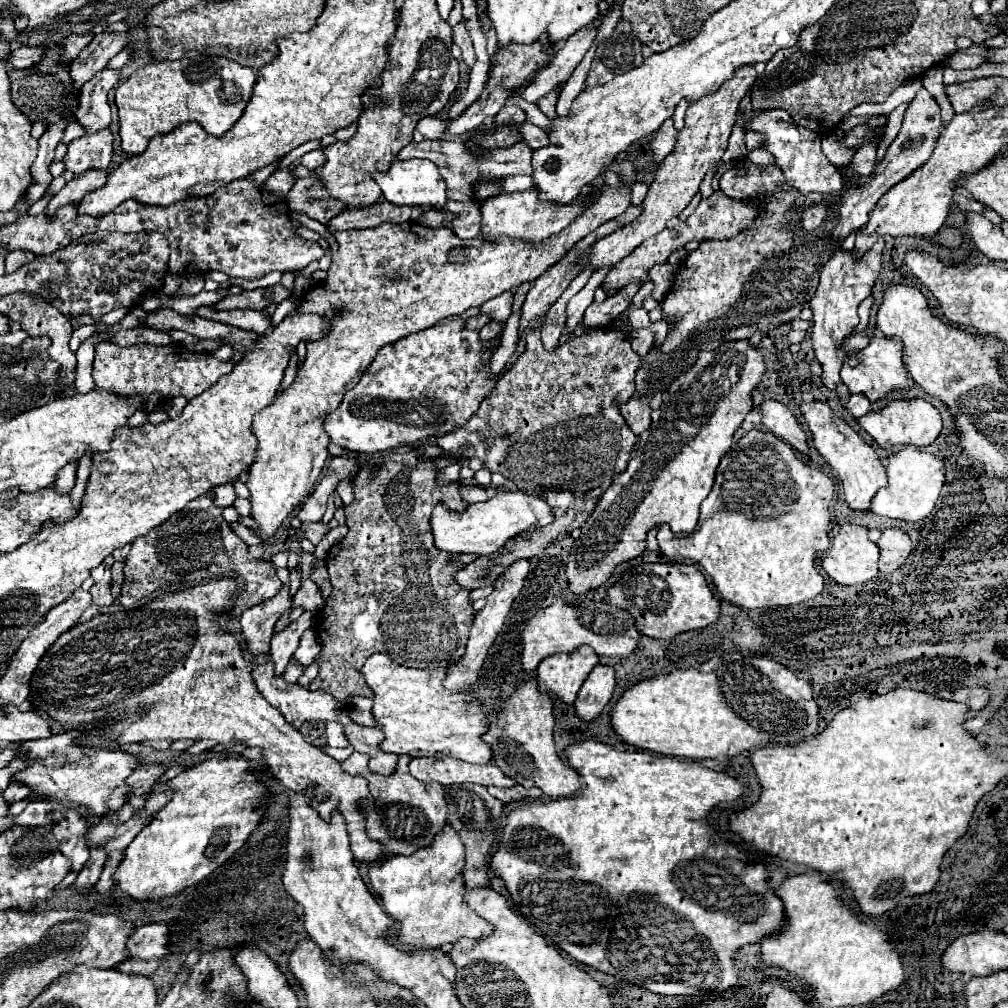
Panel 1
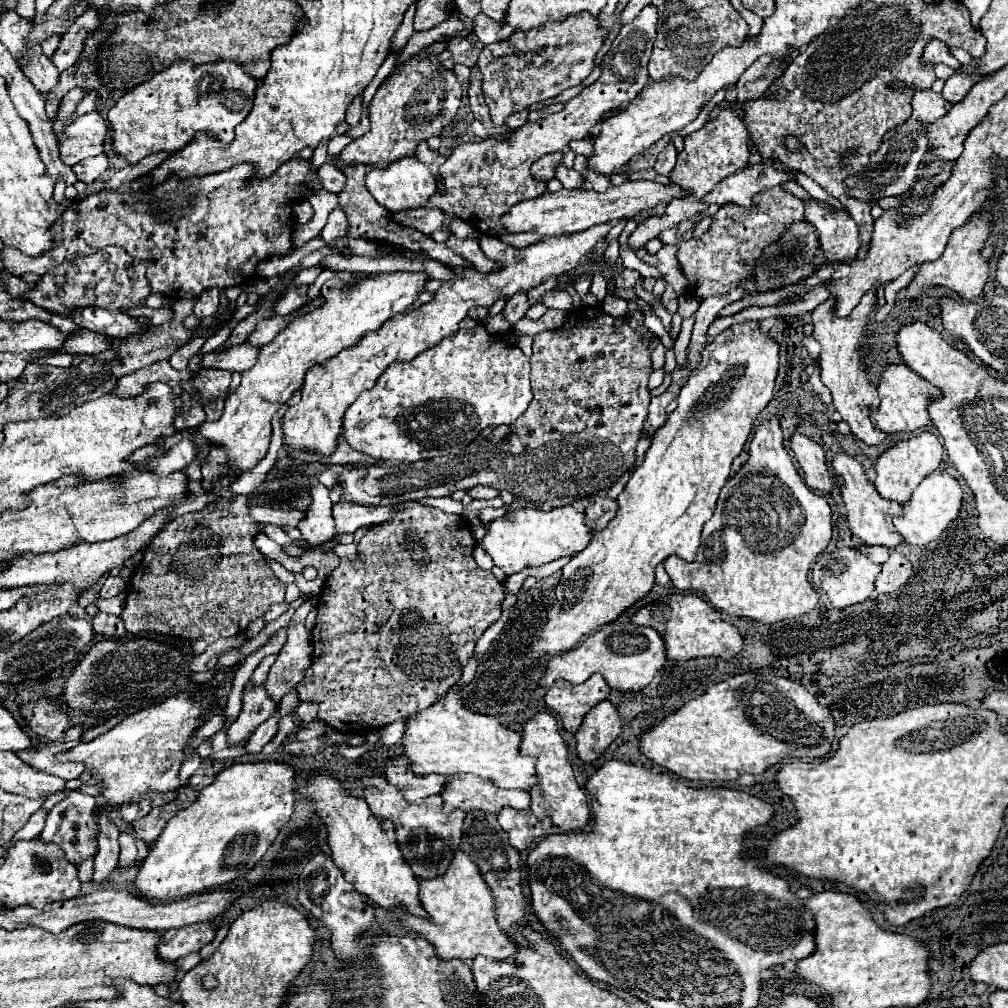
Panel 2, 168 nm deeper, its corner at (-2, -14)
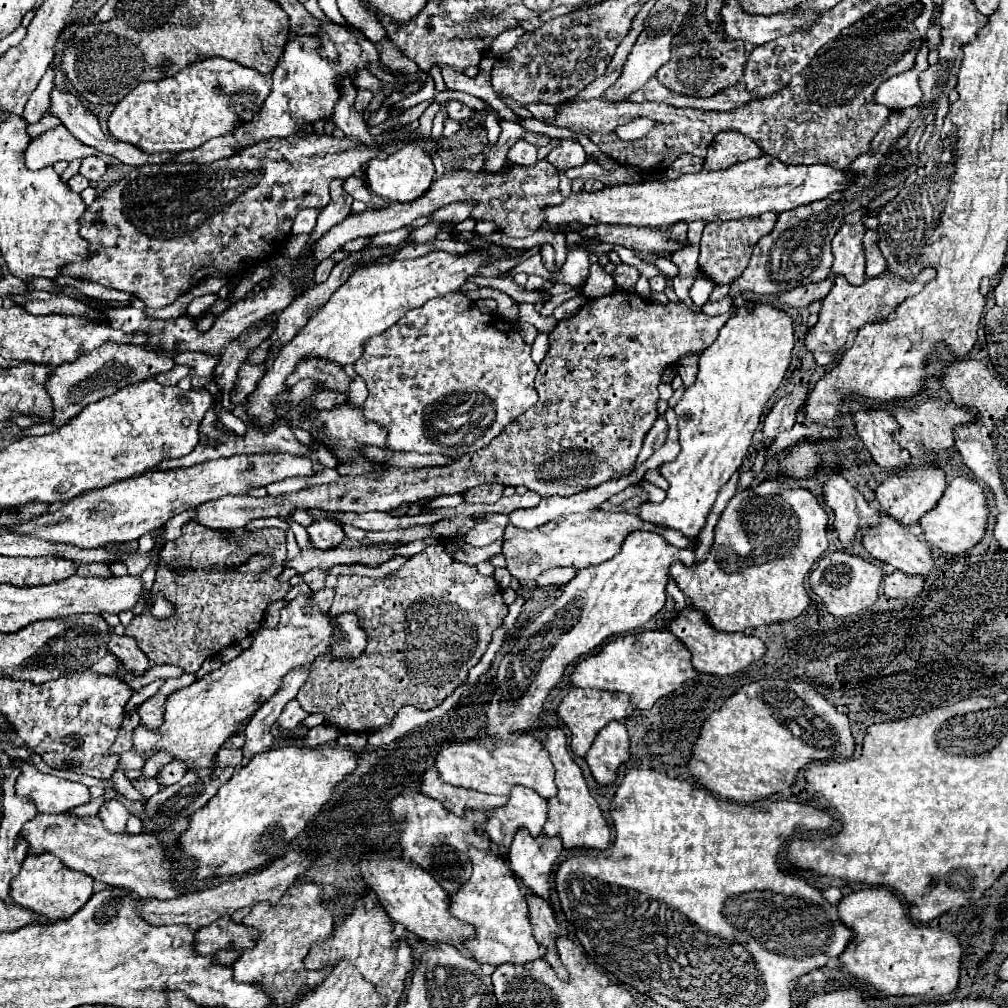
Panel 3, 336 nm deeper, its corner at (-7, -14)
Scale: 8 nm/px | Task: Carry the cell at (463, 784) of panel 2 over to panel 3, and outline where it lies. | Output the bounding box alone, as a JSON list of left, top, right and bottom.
[483,787,547,849]

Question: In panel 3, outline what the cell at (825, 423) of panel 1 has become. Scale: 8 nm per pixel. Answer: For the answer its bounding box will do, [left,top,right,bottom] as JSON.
[861,515,935,579]

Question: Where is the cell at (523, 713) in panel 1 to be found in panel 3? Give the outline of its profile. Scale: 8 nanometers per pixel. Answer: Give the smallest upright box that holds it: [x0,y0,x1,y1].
[545,727,611,849]

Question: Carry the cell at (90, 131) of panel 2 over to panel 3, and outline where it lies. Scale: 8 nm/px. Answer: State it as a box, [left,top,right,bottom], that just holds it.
[23,125,95,171]

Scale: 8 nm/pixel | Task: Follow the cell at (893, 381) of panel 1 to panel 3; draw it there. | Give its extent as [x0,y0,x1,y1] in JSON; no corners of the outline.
[893,397,975,459]

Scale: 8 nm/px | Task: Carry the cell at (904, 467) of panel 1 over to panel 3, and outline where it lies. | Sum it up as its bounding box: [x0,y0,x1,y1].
[921,477,989,555]

